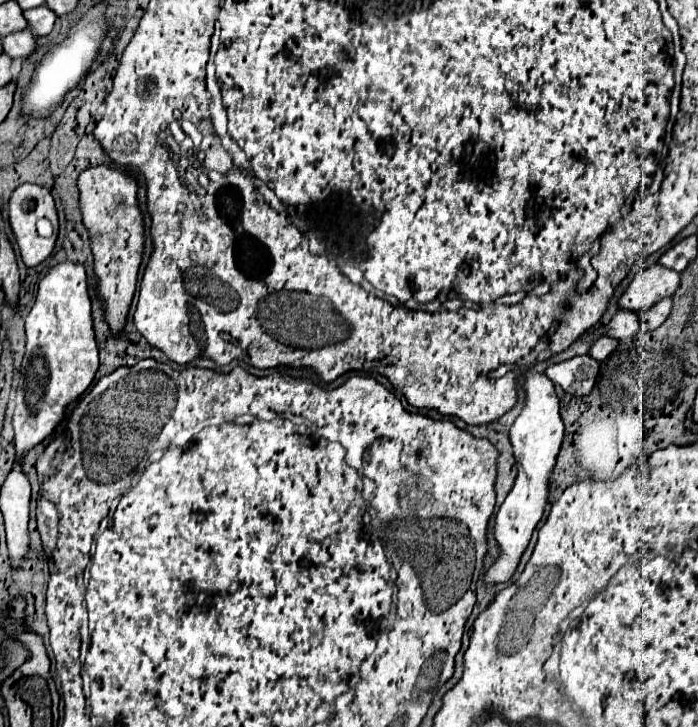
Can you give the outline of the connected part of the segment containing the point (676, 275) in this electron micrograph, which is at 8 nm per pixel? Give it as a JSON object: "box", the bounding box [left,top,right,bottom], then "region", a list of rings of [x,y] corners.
{"box":[619,264,681,312],"region":[[[655,264],[635,276],[635,280],[619,298],[619,306],[637,312],[649,310],[649,306],[653,306],[661,298],[673,296],[679,284],[681,284],[681,272]]]}

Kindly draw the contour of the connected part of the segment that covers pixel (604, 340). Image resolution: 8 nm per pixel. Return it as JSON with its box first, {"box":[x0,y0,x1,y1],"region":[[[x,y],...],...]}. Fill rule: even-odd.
{"box":[589,336,619,362],"region":[[[601,336],[593,346],[591,346],[591,352],[589,352],[589,356],[593,356],[595,360],[599,360],[599,362],[603,362],[615,348],[617,348],[617,344],[619,344],[619,340],[617,338],[609,338],[609,336]]]}

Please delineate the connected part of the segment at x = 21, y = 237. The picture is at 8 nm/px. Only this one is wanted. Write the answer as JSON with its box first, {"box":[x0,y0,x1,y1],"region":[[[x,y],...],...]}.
{"box":[9,184,57,266],"region":[[[23,184],[19,186],[11,200],[9,200],[9,222],[11,222],[11,228],[17,236],[17,242],[19,242],[19,248],[21,248],[21,258],[27,266],[37,266],[41,264],[45,258],[51,256],[51,252],[55,250],[55,240],[57,238],[41,238],[37,234],[37,228],[35,228],[35,222],[39,218],[57,218],[57,208],[55,208],[55,200],[49,192],[49,188],[45,186],[39,186],[39,184]]]}

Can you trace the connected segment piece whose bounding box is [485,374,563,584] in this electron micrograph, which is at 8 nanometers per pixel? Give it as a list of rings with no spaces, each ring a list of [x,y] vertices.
[[[527,374],[525,382],[527,400],[519,418],[511,426],[511,444],[515,448],[517,460],[517,480],[501,504],[495,520],[495,538],[501,546],[501,558],[487,570],[485,578],[489,584],[507,582],[517,568],[517,562],[527,548],[533,530],[541,522],[549,498],[549,474],[553,474],[553,466],[557,464],[557,454],[563,442],[563,420],[559,416],[559,400],[555,394],[555,386],[545,374]]]

